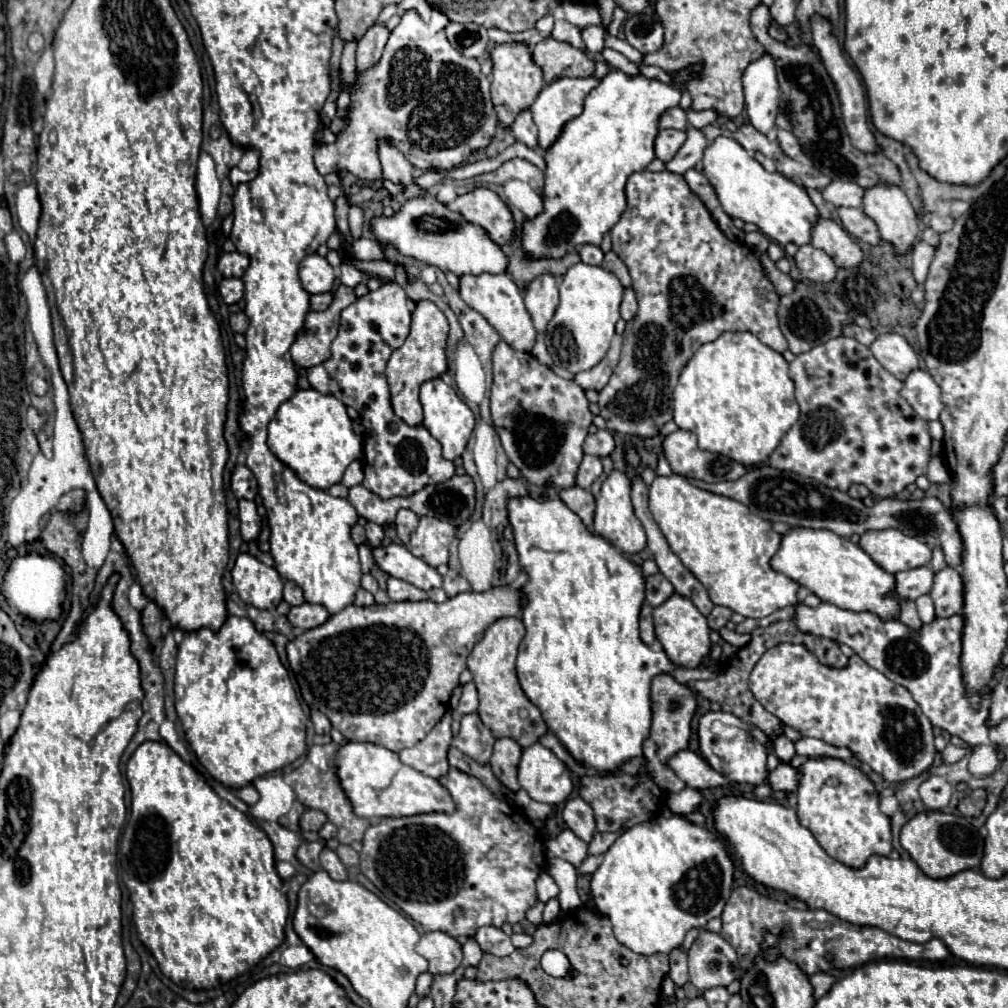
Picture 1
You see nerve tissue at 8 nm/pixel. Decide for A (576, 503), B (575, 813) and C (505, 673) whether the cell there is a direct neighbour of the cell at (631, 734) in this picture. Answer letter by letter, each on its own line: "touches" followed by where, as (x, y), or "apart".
A: touches (573, 512)
B: apart
C: touches (518, 678)

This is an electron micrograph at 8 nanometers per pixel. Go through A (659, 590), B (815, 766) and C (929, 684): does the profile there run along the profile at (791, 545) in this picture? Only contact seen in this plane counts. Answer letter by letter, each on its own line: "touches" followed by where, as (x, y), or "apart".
A: apart
B: apart
C: touches (858, 611)

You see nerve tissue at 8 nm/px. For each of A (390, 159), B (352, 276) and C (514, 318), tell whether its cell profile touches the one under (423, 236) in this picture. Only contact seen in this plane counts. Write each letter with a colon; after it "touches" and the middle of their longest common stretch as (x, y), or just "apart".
A: touches (412, 198)
B: apart
C: touches (481, 273)

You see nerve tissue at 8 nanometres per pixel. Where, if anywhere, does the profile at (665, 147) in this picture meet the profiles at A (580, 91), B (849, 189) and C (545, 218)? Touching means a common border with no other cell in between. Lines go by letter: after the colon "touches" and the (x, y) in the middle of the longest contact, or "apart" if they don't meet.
A: apart
B: apart
C: touches (654, 143)

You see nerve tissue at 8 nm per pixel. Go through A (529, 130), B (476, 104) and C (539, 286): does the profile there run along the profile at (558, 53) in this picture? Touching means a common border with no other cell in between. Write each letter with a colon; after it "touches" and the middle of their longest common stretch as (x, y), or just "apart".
A: apart
B: apart
C: apart

